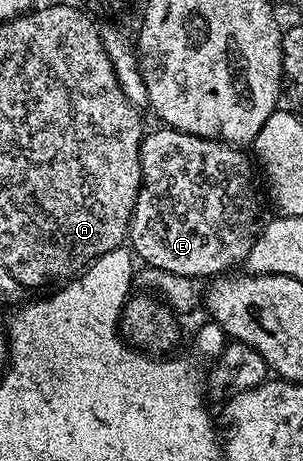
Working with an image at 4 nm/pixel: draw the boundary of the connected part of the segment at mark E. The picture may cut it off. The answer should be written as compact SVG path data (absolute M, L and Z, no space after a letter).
M158 127L155 133L147 132L143 136L140 151L142 182L128 234L129 248L143 266L180 276L213 279L247 260L259 235L260 222L258 193L254 190L255 166L251 158L242 153L245 152L241 148L227 145L225 141L213 141L169 127Z

